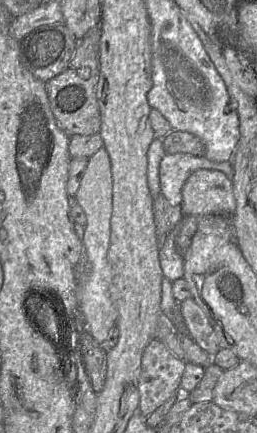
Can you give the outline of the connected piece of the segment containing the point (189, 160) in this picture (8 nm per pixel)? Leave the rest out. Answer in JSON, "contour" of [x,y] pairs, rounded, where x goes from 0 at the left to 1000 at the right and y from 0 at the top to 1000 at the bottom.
{"contour":[[[720,353],[642,356],[619,386],[623,436],[665,473],[704,476],[712,430],[732,409],[774,390],[864,395],[899,416],[911,402],[899,372],[829,374],[802,363]]]}

